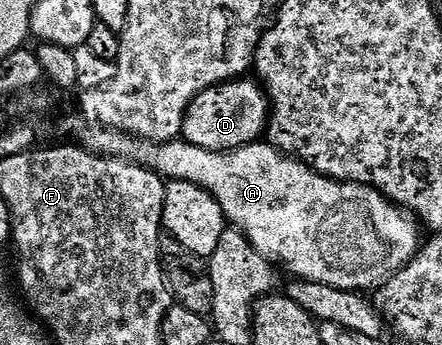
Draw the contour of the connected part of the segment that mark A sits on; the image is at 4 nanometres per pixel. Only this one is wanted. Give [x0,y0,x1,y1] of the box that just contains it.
[90,128,422,292]

